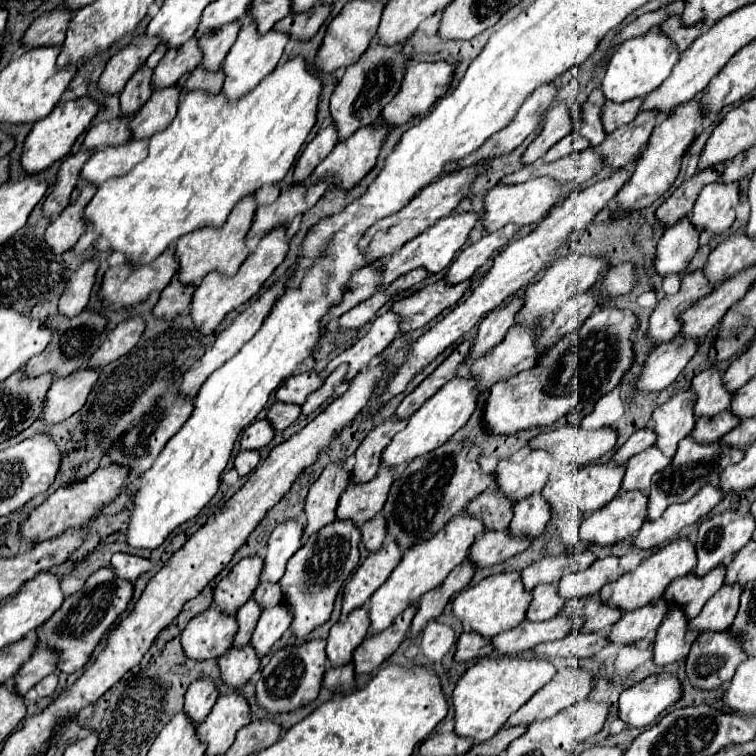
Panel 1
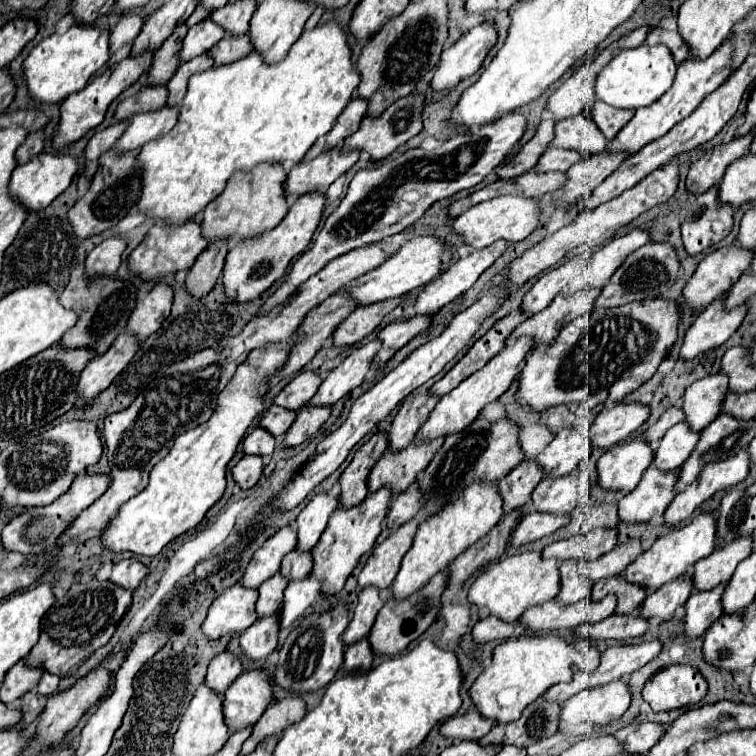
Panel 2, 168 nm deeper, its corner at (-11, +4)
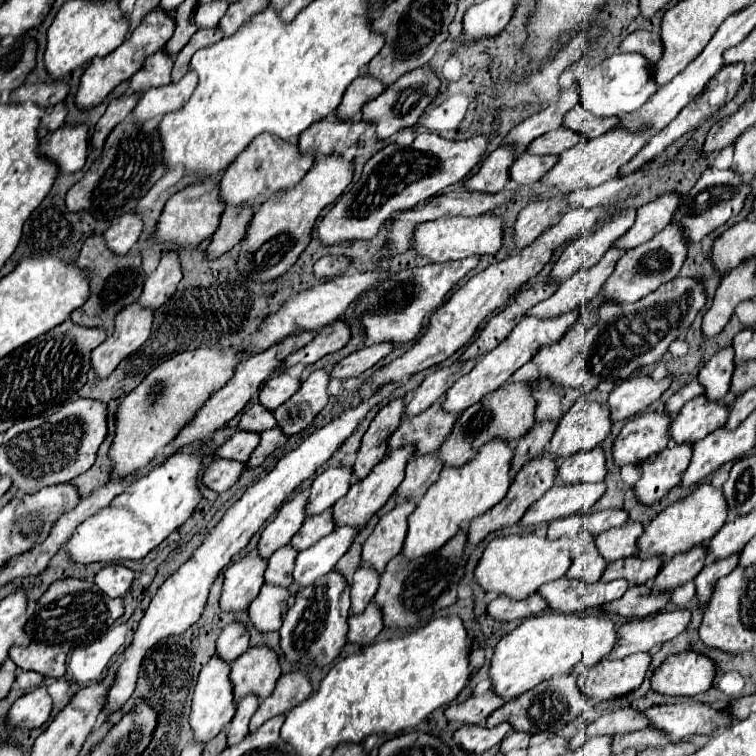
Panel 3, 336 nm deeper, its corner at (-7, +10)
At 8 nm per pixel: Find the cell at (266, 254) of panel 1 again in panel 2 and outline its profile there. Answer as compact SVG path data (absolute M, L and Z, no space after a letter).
M321 193L301 195L293 203L293 207L285 215L285 219L275 229L271 229L269 233L263 233L259 239L249 239L249 243L247 241L235 243L229 249L227 259L225 259L225 267L223 267L225 295L239 301L239 303L253 301L263 291L267 291L277 279L281 279L285 275L285 269L289 267L289 263L297 255L301 255L307 249L307 245L311 243L311 237L313 237L317 223L321 219L323 203L325 203L325 195L321 195Z

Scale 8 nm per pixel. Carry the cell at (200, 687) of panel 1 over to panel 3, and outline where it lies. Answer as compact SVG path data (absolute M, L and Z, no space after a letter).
M231 621L229 625L225 625L217 639L217 653L227 663L233 663L247 649L249 649L249 629L239 621Z

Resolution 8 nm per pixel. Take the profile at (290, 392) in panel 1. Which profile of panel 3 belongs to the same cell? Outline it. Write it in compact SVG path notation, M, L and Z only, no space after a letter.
M287 371L283 373L273 373L267 383L263 385L261 393L259 393L259 403L269 409L269 411L275 411L279 405L283 405L297 389L299 389L301 381L299 379L293 379L289 377Z

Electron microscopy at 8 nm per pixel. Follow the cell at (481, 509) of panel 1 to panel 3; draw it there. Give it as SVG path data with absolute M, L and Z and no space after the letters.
M557 421L535 423L529 429L529 433L517 441L517 449L515 449L515 457L513 457L513 465L511 465L513 475L523 467L523 463L527 463L531 457L545 451L545 445L551 441L551 437L555 433L555 425L557 425Z

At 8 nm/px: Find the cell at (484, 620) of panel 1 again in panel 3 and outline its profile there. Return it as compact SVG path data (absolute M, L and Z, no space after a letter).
M535 533L495 537L487 543L483 557L475 569L477 583L491 595L509 595L511 599L525 599L541 585L563 577L571 565L571 539L547 539Z

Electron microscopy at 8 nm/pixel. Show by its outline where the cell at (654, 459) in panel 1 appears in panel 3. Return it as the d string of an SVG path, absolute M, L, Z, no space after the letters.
M705 395L693 397L685 407L675 415L671 425L671 437L675 443L695 443L709 435L711 431L727 423L727 405L733 397L719 401L709 401Z

